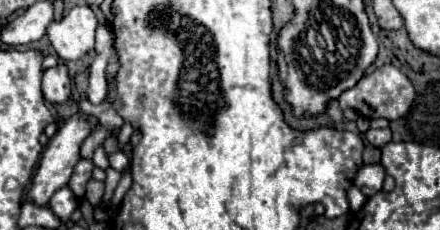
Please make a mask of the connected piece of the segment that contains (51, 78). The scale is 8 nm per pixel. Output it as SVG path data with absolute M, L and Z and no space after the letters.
M57 64L55 68L47 68L43 72L41 90L51 104L63 104L71 94L69 68L65 64Z

